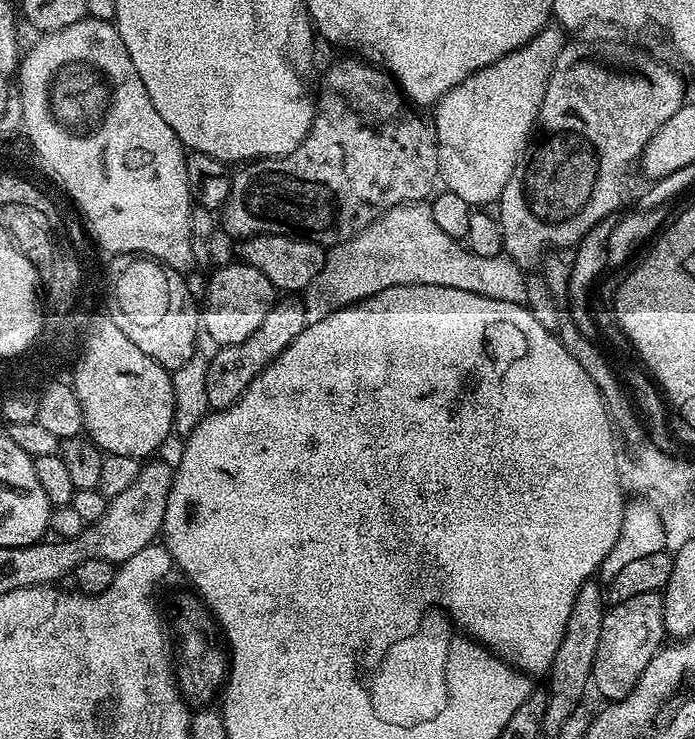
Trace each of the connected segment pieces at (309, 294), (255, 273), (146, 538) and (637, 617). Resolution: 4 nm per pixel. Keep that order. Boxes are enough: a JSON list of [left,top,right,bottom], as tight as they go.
[[302,203,527,324],[202,262,278,346],[73,461,174,564],[591,592,665,702]]

